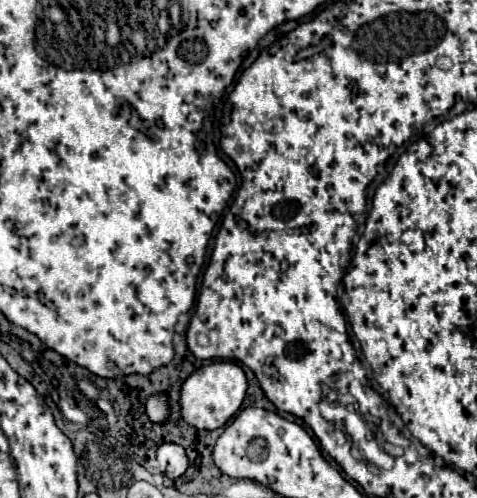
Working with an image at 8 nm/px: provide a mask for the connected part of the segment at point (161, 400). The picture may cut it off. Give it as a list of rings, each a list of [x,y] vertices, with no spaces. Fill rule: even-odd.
[[[166,392],[152,394],[152,396],[146,400],[146,416],[148,416],[148,420],[150,420],[152,424],[164,426],[164,422],[170,418],[170,404],[168,404]]]

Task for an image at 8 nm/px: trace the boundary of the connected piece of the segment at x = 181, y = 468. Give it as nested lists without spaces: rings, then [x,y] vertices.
[[[162,444],[156,450],[156,458],[158,458],[158,464],[160,464],[162,474],[168,476],[170,480],[180,478],[186,472],[186,468],[188,468],[186,452],[178,444]]]

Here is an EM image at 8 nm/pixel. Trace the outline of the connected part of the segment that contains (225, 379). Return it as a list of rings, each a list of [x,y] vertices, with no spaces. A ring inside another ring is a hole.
[[[218,360],[208,366],[202,366],[182,384],[182,392],[180,392],[182,418],[198,430],[222,428],[240,410],[246,390],[248,390],[248,378],[238,364]]]

